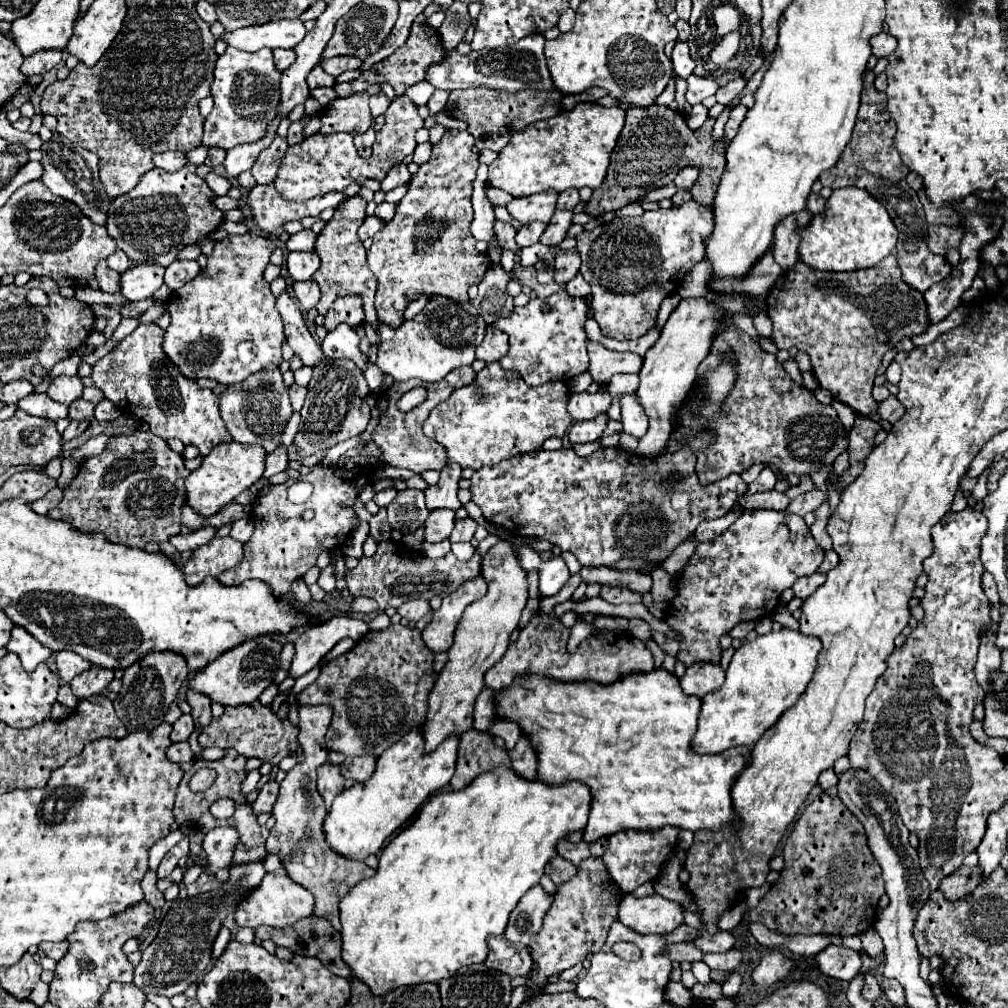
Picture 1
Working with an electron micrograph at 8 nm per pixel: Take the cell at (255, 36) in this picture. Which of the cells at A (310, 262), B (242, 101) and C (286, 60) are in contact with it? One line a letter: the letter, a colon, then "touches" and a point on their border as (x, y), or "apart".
A: apart
B: touches (250, 51)
C: touches (282, 48)

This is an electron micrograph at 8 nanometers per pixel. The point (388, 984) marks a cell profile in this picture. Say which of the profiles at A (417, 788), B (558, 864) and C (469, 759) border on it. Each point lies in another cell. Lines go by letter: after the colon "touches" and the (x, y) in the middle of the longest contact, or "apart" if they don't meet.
A: touches (426, 800)
B: touches (548, 862)
C: touches (478, 775)

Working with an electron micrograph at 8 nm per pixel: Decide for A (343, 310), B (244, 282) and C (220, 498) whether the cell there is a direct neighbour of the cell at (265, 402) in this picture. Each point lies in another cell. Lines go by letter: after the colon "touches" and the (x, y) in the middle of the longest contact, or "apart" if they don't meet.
A: apart
B: touches (252, 374)
C: touches (251, 443)

